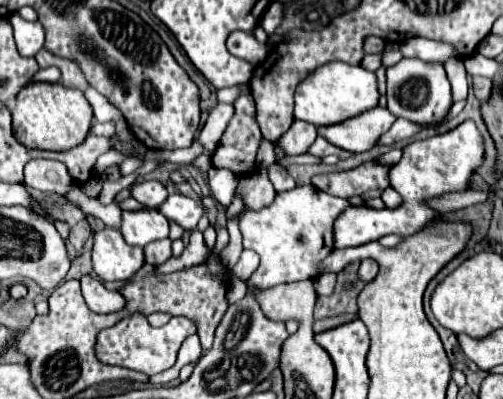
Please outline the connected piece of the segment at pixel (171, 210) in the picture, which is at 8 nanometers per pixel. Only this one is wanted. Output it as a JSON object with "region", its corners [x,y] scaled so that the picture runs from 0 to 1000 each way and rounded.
{"region":[[[340,486],[324,521],[316,521],[336,551],[348,551],[368,576],[388,576],[392,556],[404,541],[404,511],[400,501],[384,501],[364,486]]]}

